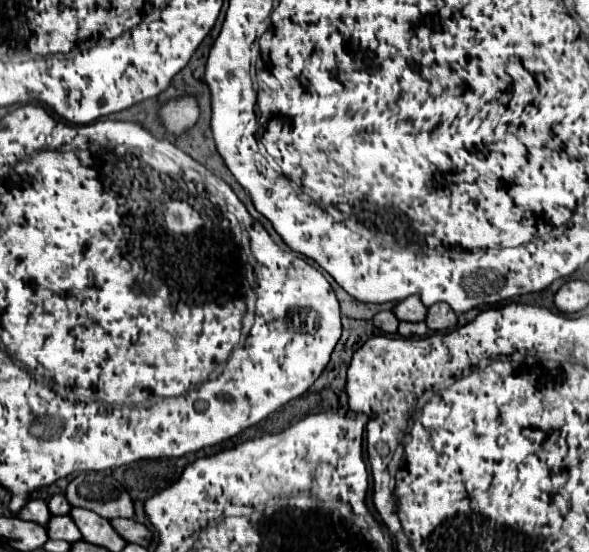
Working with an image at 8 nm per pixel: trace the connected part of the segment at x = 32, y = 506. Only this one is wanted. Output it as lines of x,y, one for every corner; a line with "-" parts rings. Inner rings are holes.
30,499
30,501
22,507
22,511
18,513
18,519
46,525
46,523
52,519
52,515
50,515
50,509
46,507
46,501
44,501
44,499

